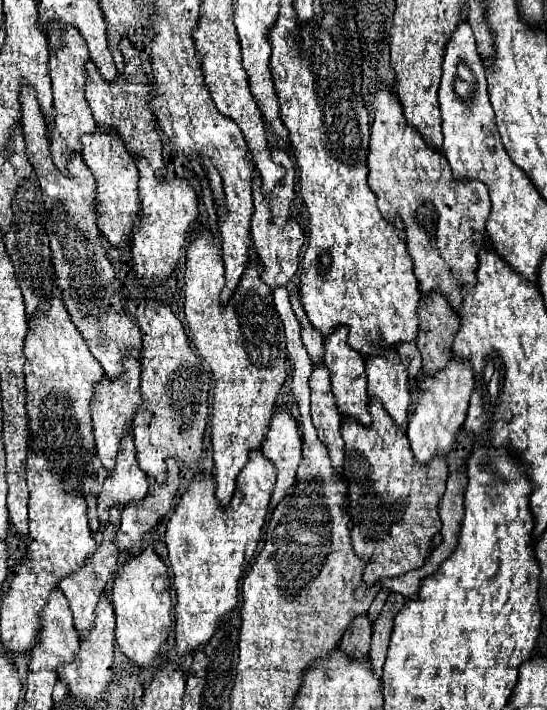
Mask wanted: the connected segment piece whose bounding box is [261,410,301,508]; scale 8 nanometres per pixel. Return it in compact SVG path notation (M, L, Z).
M275 410L261 452L277 468L277 482L271 494L271 508L275 508L285 498L287 488L295 484L301 462L301 434L297 422L285 410Z

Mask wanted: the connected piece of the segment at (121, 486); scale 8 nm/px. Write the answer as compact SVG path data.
M131 432L125 434L125 438L121 440L121 448L119 448L119 456L117 456L117 464L113 468L113 472L107 476L103 490L99 494L99 502L97 502L97 512L99 512L99 520L101 526L107 526L109 520L109 510L113 506L123 508L125 504L143 500L147 496L147 476L145 472L137 466L135 460L135 446L133 446L133 436Z

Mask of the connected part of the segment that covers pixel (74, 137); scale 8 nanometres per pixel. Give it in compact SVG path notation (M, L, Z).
M49 24L49 70L53 80L53 104L57 116L55 116L55 130L47 130L47 136L51 140L53 162L57 164L57 168L63 170L69 154L81 154L81 134L99 132L91 106L85 98L85 82L87 82L85 64L89 62L89 58L91 56L87 44L75 28L61 30L55 24Z

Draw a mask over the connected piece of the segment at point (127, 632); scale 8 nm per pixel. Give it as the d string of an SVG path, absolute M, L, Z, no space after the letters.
M145 548L139 556L131 558L117 574L111 602L115 606L115 640L119 650L137 666L153 666L159 658L161 644L169 636L171 628L171 588L169 588L169 572L167 566L159 560L159 556Z

